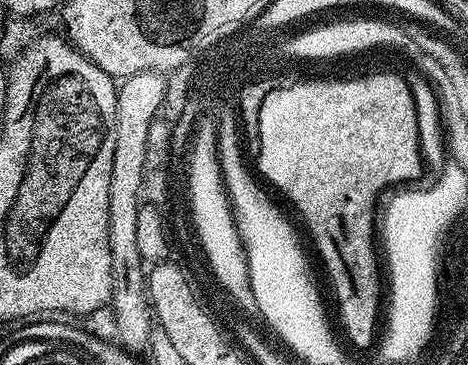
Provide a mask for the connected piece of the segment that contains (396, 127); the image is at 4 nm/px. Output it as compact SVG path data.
M376 70L368 76L367 78L362 78L357 80L354 83L345 83L345 84L328 84L321 83L318 85L305 84L302 89L289 89L289 92L273 92L273 96L269 96L269 100L265 100L265 112L261 112L261 156L258 158L256 165L258 173L262 176L266 176L267 178L272 178L273 180L277 180L277 184L281 184L281 188L285 188L285 192L289 192L289 196L293 196L293 200L297 200L297 204L301 204L301 212L305 214L305 216L309 216L309 224L313 224L313 232L317 232L317 240L321 240L321 252L325 252L325 260L328 260L329 268L333 268L333 280L337 280L337 292L341 292L341 300L335 305L336 311L341 312L341 324L343 326L344 334L351 336L352 347L356 347L359 344L367 344L370 339L377 333L375 330L375 325L373 324L373 320L375 319L375 314L377 312L382 311L383 308L383 272L377 269L377 256L379 260L379 252L373 249L373 215L378 215L379 212L379 204L377 208L377 199L381 196L381 191L384 188L389 188L392 184L401 184L397 186L405 186L408 180L417 180L421 176L421 172L423 173L423 161L417 156L417 128L415 127L415 123L413 120L413 103L410 102L410 93L406 91L405 84L402 83L403 78L401 76L395 75L395 73L387 73L384 70Z

